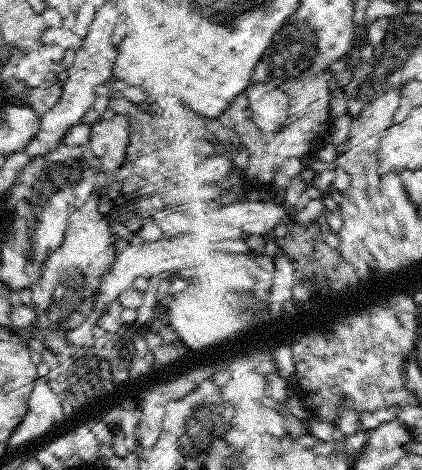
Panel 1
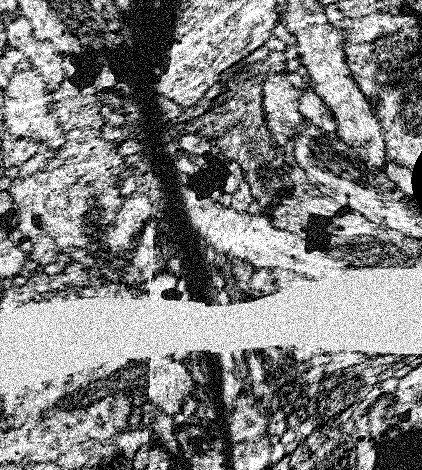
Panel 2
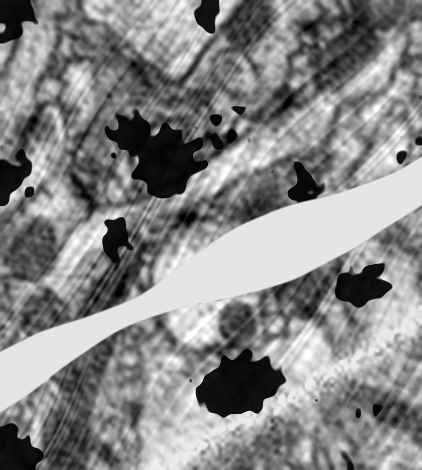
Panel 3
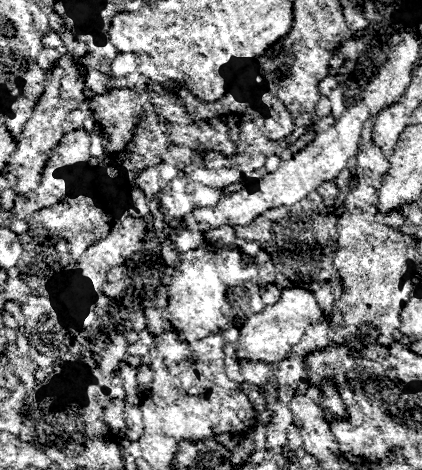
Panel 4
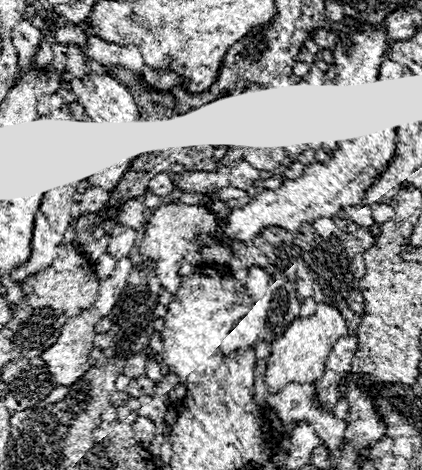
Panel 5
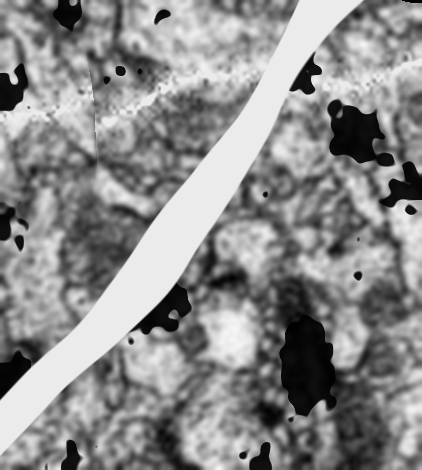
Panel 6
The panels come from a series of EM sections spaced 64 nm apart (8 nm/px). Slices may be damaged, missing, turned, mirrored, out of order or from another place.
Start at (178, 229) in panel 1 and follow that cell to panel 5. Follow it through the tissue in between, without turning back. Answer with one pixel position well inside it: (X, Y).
(132, 211)

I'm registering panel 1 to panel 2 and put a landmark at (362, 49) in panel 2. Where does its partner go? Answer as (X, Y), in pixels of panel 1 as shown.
(43, 90)

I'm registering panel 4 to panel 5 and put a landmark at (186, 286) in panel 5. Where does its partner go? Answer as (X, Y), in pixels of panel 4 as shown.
(188, 256)

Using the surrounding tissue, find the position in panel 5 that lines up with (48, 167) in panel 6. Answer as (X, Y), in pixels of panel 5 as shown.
(386, 224)

